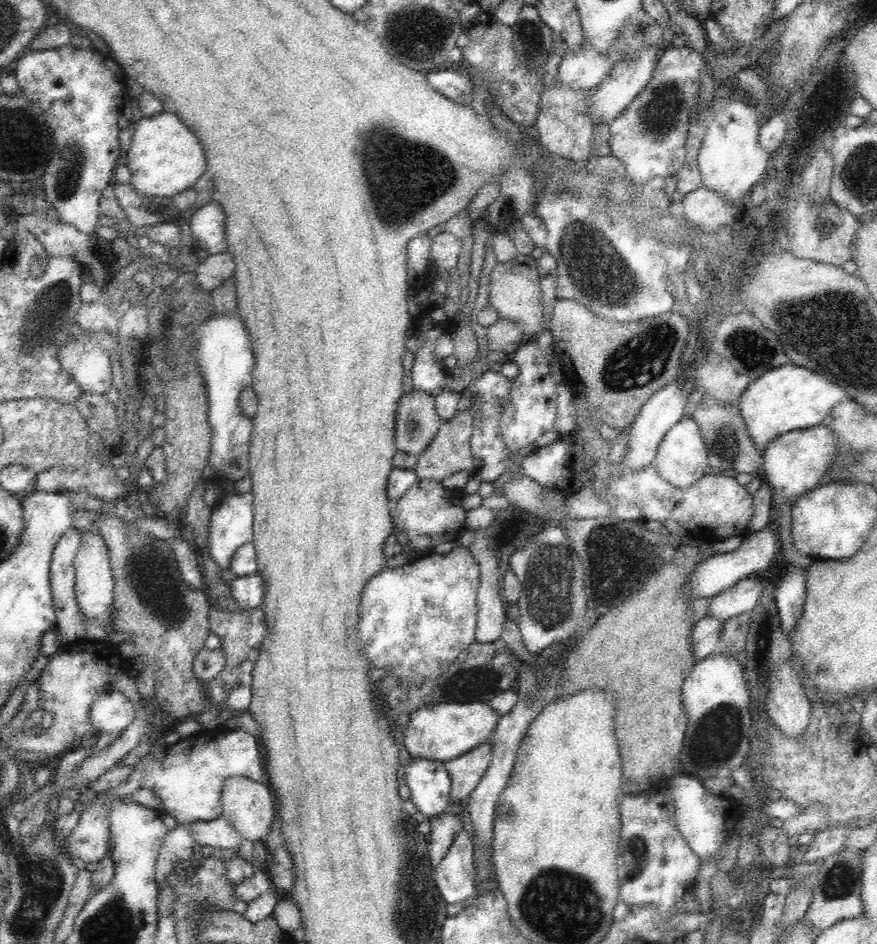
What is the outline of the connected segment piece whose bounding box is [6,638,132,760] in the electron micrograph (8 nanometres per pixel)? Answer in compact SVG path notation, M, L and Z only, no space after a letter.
M83 638L63 644L56 654L49 657L49 663L41 670L37 679L41 707L54 714L52 725L42 729L42 734L38 736L11 736L6 746L26 750L30 756L39 760L73 748L81 738L95 733L90 722L91 703L100 694L115 688L114 680L119 673L130 670L131 662L131 659L119 656L117 647L107 643L107 639L92 641Z

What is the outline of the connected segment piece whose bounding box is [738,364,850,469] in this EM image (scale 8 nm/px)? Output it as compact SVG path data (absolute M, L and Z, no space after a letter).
M786 364L780 368L772 368L760 378L756 378L738 400L740 414L748 433L758 447L756 468L763 466L763 452L771 440L790 431L812 428L820 424L844 399L850 399L845 390L824 380L820 374L806 370L804 366Z

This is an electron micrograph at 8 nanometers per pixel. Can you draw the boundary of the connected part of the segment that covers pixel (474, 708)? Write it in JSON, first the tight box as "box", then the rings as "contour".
{"box":[404,702,499,762],"contour":[[[440,702],[424,706],[409,716],[404,738],[406,750],[412,757],[440,762],[452,760],[488,741],[499,717],[492,705],[484,702]]]}

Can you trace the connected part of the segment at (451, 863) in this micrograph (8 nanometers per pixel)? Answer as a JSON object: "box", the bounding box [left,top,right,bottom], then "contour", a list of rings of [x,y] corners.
{"box":[435,829,477,904],"contour":[[[466,829],[457,832],[448,852],[435,866],[435,881],[447,904],[468,902],[477,895],[474,838]]]}

